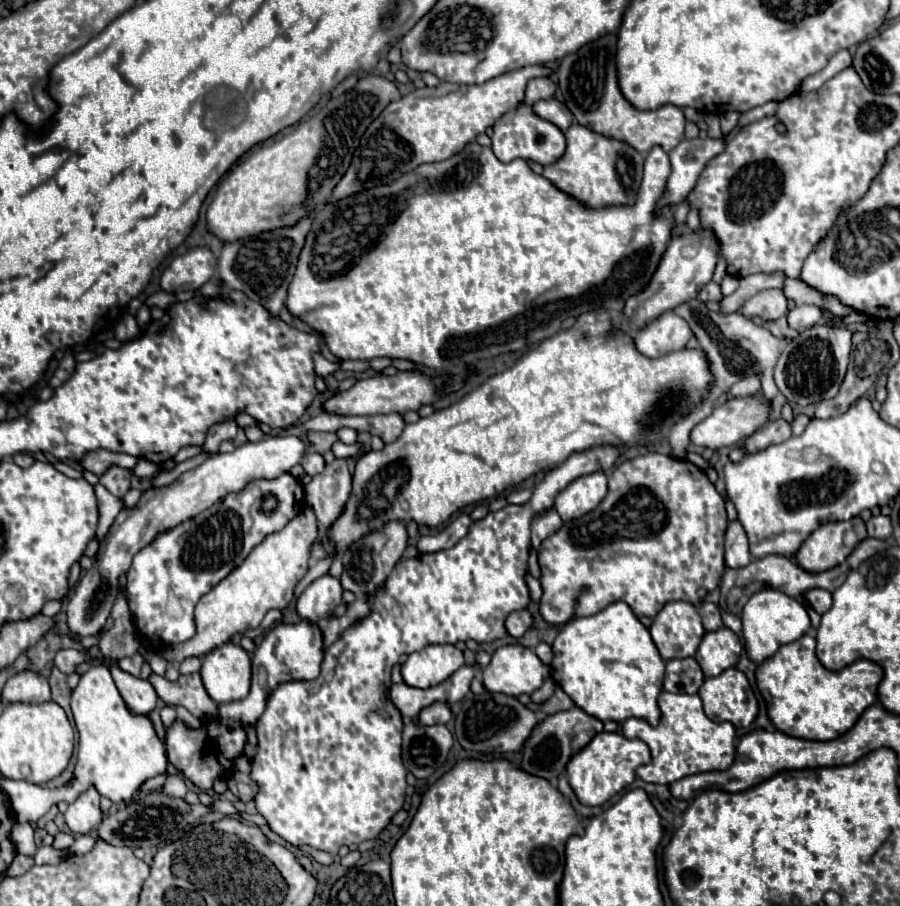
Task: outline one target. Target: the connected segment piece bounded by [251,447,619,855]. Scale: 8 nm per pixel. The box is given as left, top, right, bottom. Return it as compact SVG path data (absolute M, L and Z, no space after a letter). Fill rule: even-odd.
M593 447L593 449L581 451L581 453L573 453L573 455L569 455L569 459L565 463L561 463L555 469L551 469L533 487L533 495L531 495L531 499L527 503L523 503L523 505L511 505L509 503L509 505L505 505L499 511L491 511L483 519L473 521L473 525L469 527L469 533L455 547L451 547L451 549L443 549L443 551L435 551L435 553L423 553L423 555L417 555L413 559L401 559L401 561L397 561L395 569L385 579L385 583L381 587L377 587L377 591L369 597L369 605L371 605L369 615L363 617L363 619L359 619L357 623L353 623L339 637L337 643L333 643L333 645L329 645L325 649L325 657L323 657L323 665L321 665L321 675L317 679L313 679L313 681L285 681L285 683L277 685L269 693L265 711L259 717L259 721L255 723L255 729L257 729L257 753L255 753L253 761L251 761L251 779L257 785L257 795L253 799L255 801L255 807L267 819L269 829L273 833L277 833L281 839L285 839L293 847L309 845L309 847L327 851L331 855L335 855L341 845L347 845L349 847L349 845L357 845L357 843L361 843L365 839L377 839L377 835L391 823L391 817L403 807L403 803L405 803L405 787L407 787L407 783L405 783L407 771L405 771L405 765L403 765L403 759L401 759L401 727L403 727L403 721L401 721L401 713L397 711L397 707L391 703L391 697L389 697L391 669L393 669L393 665L399 661L399 657L403 653L409 655L409 653L421 651L429 643L457 643L457 641L463 641L465 643L469 639L473 639L477 643L491 643L495 639L501 639L507 633L507 629L505 629L507 615L513 613L513 611L525 609L529 605L529 601L531 601L525 575L527 575L527 559L529 559L529 551L531 551L531 521L533 521L533 517L549 511L553 507L553 499L557 497L557 493L563 491L573 479L577 479L581 475L595 473L599 469L609 469L615 463L617 455L619 455L619 449L617 447Z

